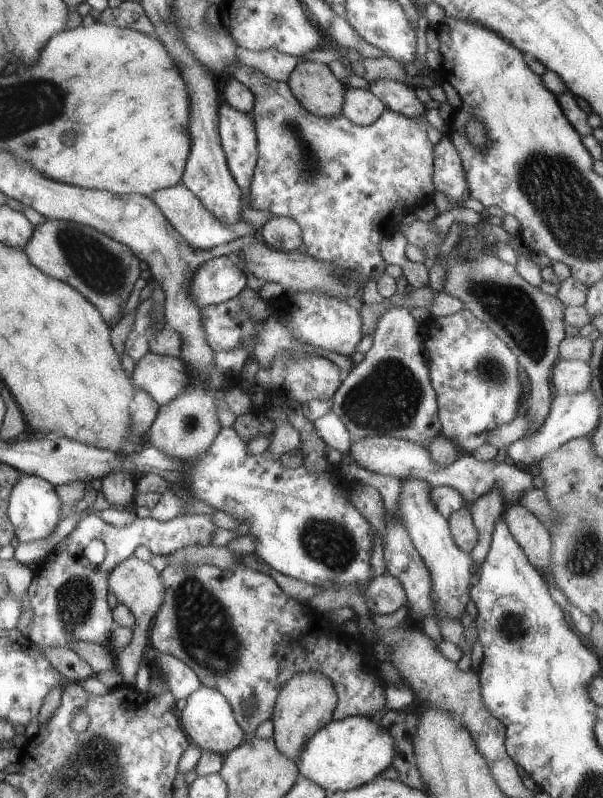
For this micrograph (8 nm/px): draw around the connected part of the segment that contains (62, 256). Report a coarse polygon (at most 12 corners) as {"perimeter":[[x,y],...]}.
{"perimeter":[[62,220],[23,251],[78,290],[108,327],[140,277],[128,246]]}

